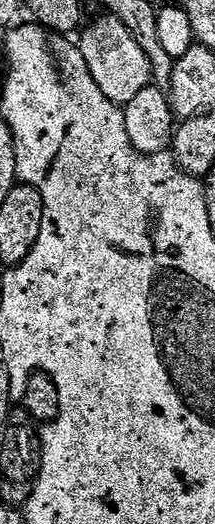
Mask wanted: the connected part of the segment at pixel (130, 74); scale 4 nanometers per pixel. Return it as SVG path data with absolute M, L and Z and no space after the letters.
M111 16L103 17L83 27L79 35L81 38L78 49L90 76L94 76L94 84L102 88L102 96L123 108L130 100L134 100L134 96L138 96L138 92L142 92L142 88L146 88L153 81L152 65L146 52L138 48L138 40L134 40L126 24L122 24L122 20Z

